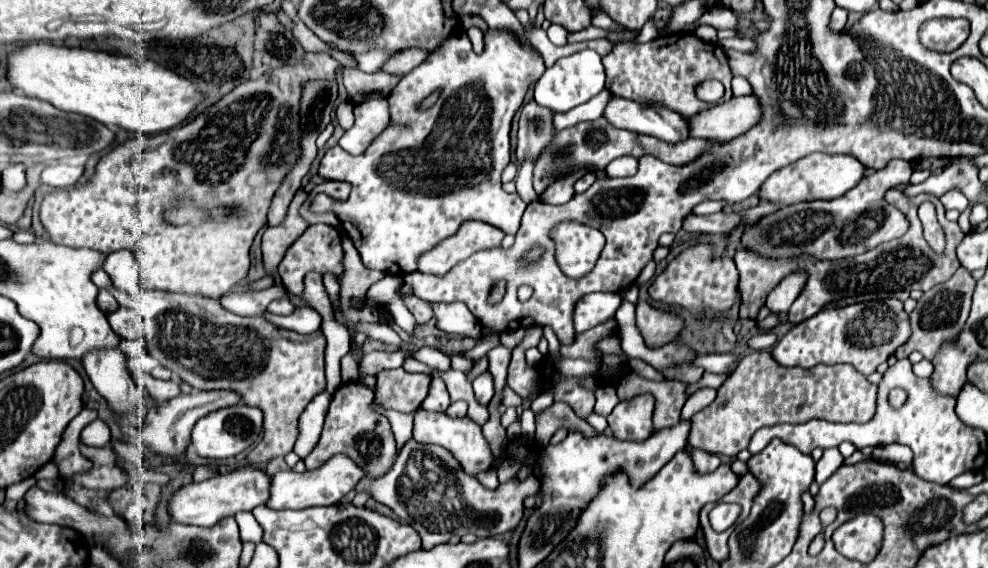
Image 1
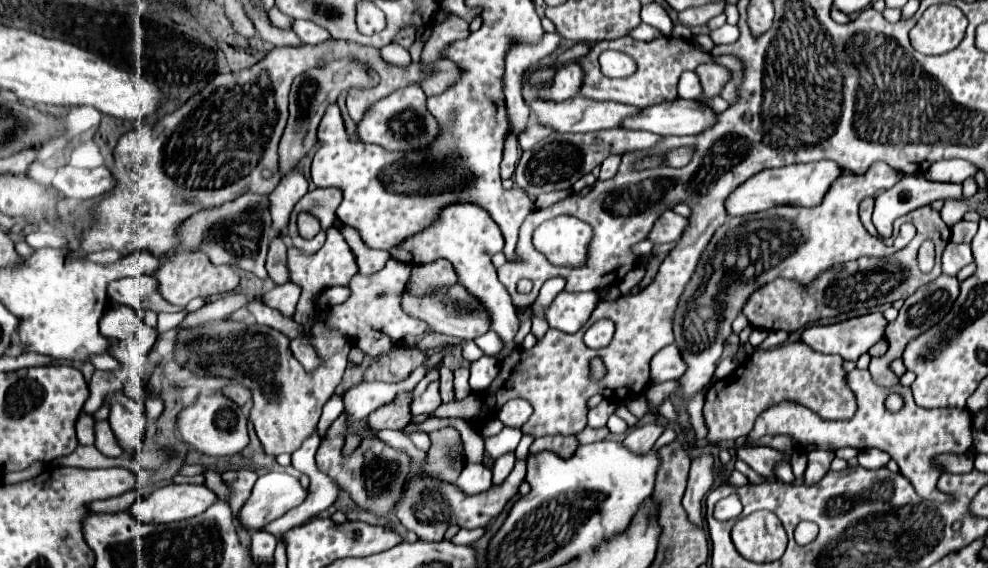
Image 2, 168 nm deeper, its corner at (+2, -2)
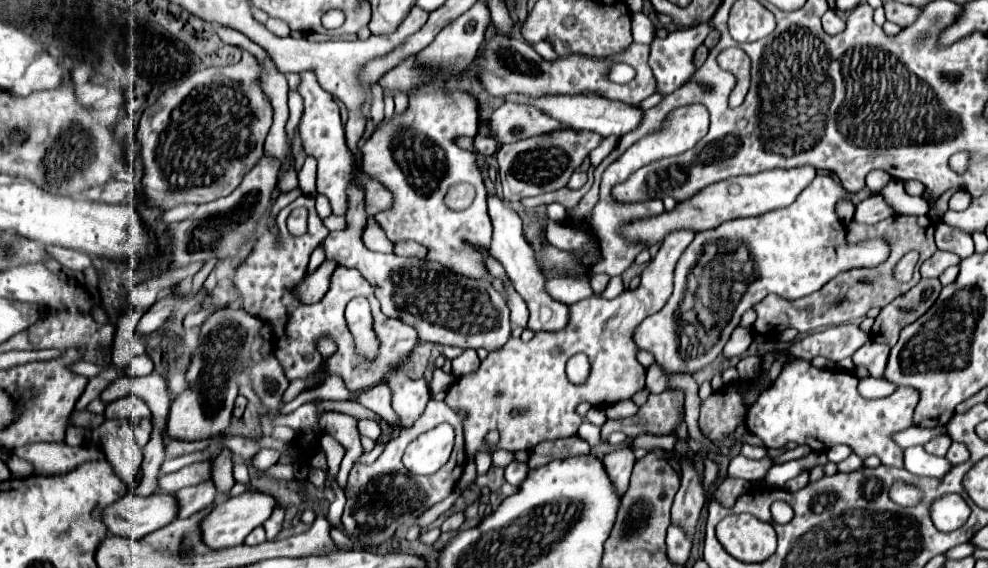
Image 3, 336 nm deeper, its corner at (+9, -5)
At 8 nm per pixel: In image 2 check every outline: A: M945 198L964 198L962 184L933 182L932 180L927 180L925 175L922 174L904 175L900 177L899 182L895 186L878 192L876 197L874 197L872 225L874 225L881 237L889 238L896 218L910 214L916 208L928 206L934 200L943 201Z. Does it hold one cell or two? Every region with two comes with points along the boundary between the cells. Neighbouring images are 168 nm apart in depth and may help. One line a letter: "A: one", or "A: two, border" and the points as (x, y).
A: one

